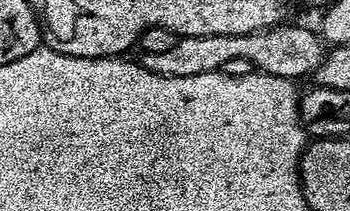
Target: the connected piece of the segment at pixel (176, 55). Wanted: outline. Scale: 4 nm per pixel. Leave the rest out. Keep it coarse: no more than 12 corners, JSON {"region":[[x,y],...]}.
{"region":[[280,24],[245,36],[179,38],[143,54],[161,76],[201,76],[229,60],[292,80],[314,75],[314,29]]}

